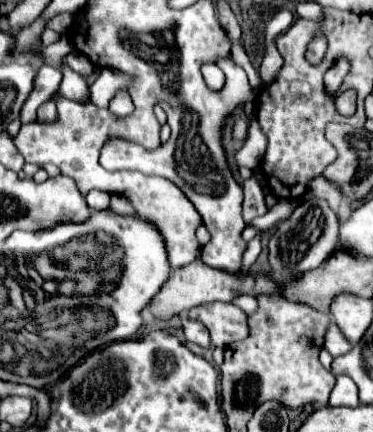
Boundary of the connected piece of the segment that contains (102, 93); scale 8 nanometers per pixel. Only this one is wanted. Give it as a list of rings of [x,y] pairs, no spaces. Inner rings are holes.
[[[101,69],[101,75],[91,85],[91,103],[97,107],[107,107],[117,91],[129,91],[129,79],[117,69]]]

